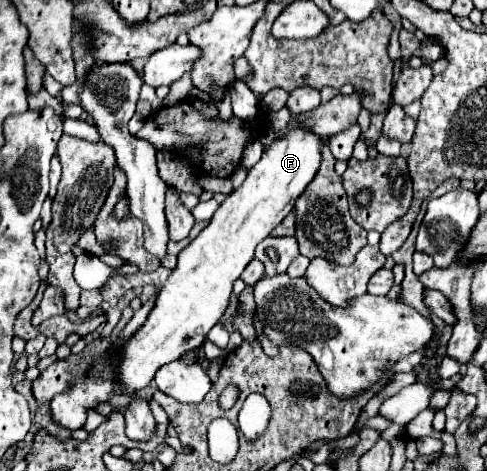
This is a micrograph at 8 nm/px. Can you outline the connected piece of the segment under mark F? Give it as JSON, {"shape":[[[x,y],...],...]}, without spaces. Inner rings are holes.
{"shape":[[[296,125],[284,137],[278,137],[264,149],[262,159],[248,169],[242,187],[226,197],[226,201],[216,209],[208,227],[202,229],[200,235],[178,255],[176,269],[158,291],[154,311],[150,311],[150,317],[134,339],[122,345],[122,363],[118,369],[120,385],[110,381],[92,383],[82,377],[72,383],[68,393],[60,393],[52,399],[52,417],[62,427],[80,429],[86,421],[86,411],[94,409],[100,401],[108,401],[110,393],[132,393],[148,387],[162,365],[180,359],[182,353],[204,343],[208,331],[220,321],[228,307],[232,283],[254,259],[256,245],[268,237],[278,223],[282,223],[282,219],[294,209],[296,199],[316,177],[324,145],[326,137],[316,135],[306,125]]]}

